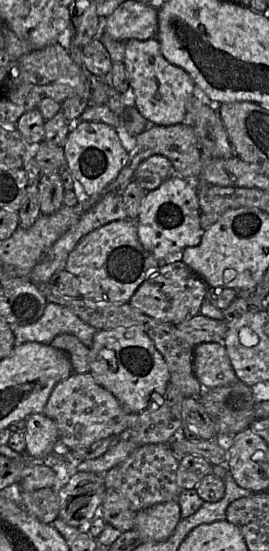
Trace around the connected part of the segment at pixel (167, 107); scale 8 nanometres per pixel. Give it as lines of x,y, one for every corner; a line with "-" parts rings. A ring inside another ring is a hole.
128,37
126,47
125,47
125,57
124,57
124,65
126,67
127,75
128,75
128,81
130,87
134,91
135,95
135,107
139,111
139,113
147,120
150,122
152,125
160,125
160,126
168,126
168,125
174,125
174,124
179,124
179,123
184,123
184,119
186,118
186,113
188,111
188,102
189,100
194,97
199,99
201,102
204,104
222,104
222,103
212,103
207,96
200,90
196,85
195,82
193,81
192,77
182,68
171,64
168,62
164,56
161,53
161,49
163,49
163,41
161,37
153,37
153,38
140,38
140,37

